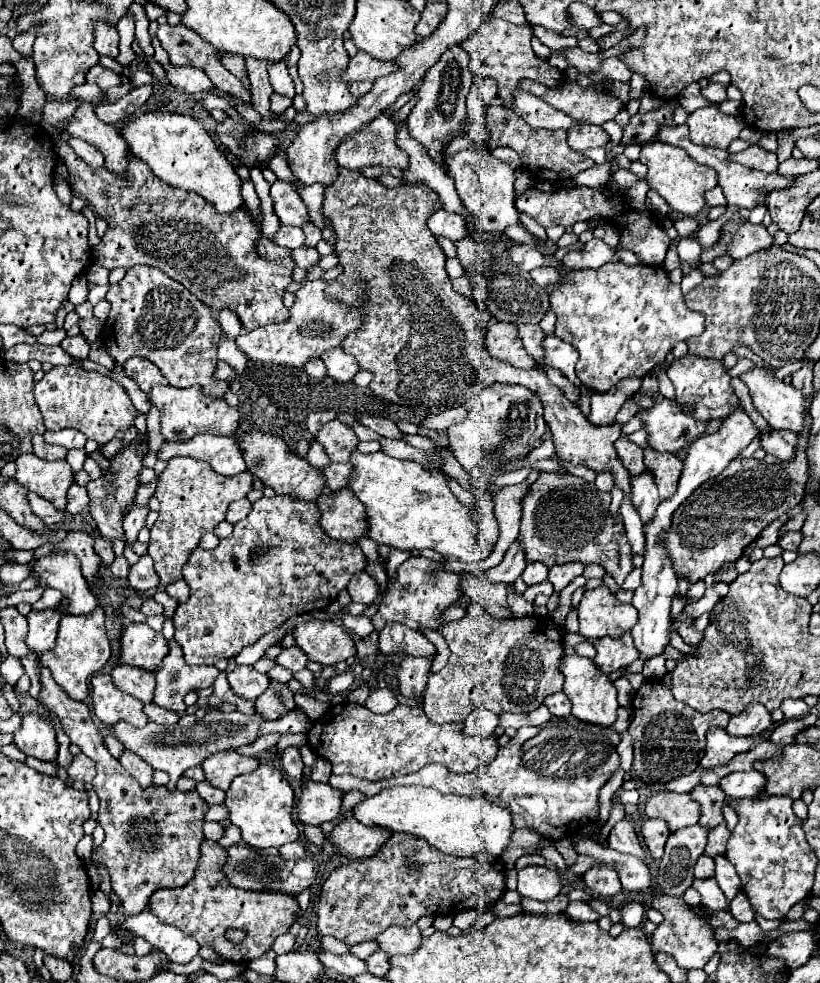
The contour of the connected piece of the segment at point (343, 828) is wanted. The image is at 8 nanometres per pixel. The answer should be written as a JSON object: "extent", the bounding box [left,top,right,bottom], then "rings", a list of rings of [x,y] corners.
{"extent":[328,818,390,858],"rings":[[[344,818],[334,826],[328,840],[344,858],[368,858],[376,854],[390,836],[390,832],[378,826],[364,826],[354,818]]]}

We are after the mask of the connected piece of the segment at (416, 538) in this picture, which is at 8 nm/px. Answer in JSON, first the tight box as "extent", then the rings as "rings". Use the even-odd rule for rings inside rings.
{"extent":[350,448,492,562],"rings":[[[354,448],[350,456],[350,490],[364,504],[368,520],[366,536],[378,544],[398,550],[432,548],[446,558],[460,562],[484,560],[492,550],[476,540],[476,524],[448,488],[448,478],[438,470],[424,470],[410,460],[396,460],[384,452],[362,454]]]}

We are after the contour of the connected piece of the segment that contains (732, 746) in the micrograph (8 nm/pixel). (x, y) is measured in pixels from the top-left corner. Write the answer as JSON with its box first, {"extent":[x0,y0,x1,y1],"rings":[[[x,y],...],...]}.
{"extent":[700,728,754,768],"rings":[[[710,728],[706,736],[704,758],[700,760],[702,768],[714,768],[730,762],[740,752],[748,752],[754,746],[754,738],[734,738],[728,736],[722,728]]]}

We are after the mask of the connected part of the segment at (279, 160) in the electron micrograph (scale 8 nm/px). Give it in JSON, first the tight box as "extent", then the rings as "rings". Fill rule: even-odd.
{"extent":[268,152,292,182],"rings":[[[278,152],[270,162],[268,162],[268,168],[284,182],[290,182],[292,180],[292,174],[286,174],[286,162],[284,162],[284,154]]]}

